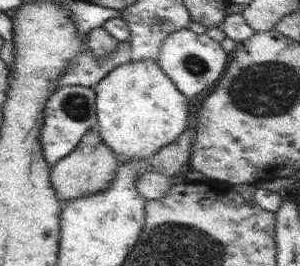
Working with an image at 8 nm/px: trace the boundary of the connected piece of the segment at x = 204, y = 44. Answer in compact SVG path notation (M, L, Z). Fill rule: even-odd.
M189 27L172 32L164 41L158 58L158 65L164 74L192 102L200 99L214 87L225 74L230 54L221 47L221 43L208 35L199 35Z

